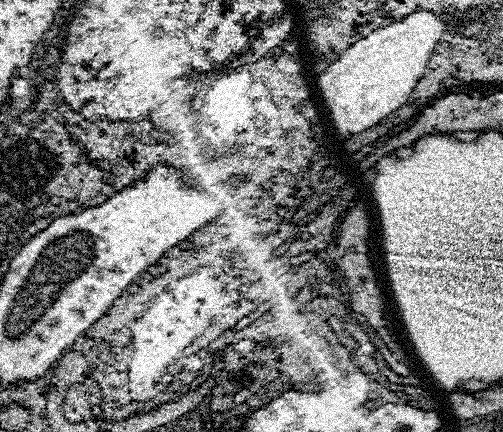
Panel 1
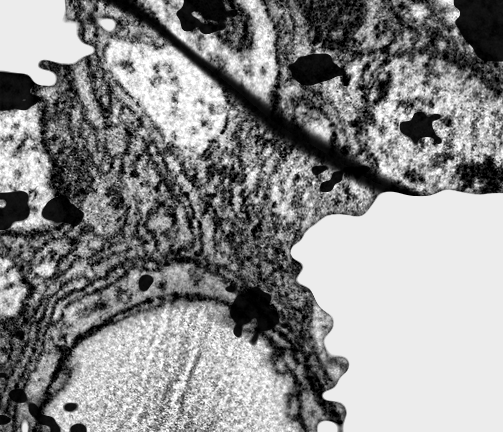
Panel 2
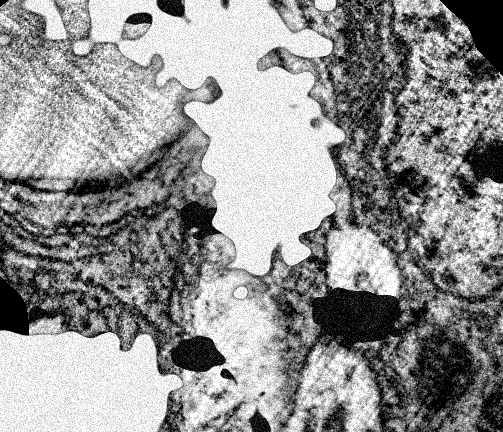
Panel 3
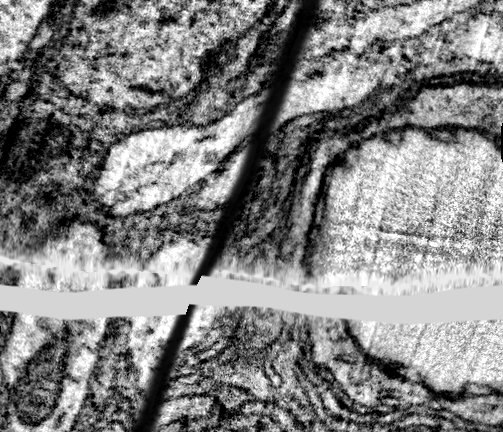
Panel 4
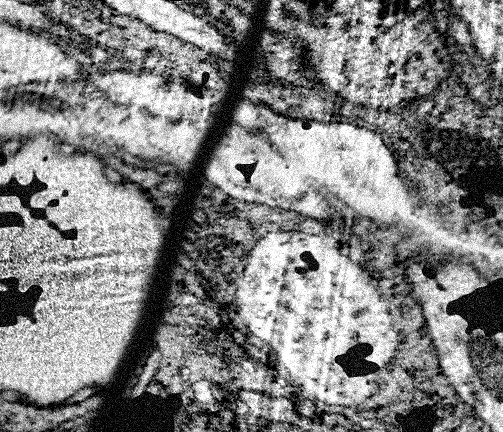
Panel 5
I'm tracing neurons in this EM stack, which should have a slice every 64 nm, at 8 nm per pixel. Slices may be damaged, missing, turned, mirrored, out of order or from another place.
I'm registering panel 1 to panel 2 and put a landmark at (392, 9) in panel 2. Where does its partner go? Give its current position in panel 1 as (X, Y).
(22, 112)

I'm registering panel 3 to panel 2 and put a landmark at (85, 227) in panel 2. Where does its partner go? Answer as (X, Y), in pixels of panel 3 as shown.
(90, 276)

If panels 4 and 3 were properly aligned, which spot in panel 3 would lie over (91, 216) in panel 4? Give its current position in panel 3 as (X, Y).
(354, 363)

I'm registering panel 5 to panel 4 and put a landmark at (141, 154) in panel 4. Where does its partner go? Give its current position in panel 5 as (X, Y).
(362, 151)

